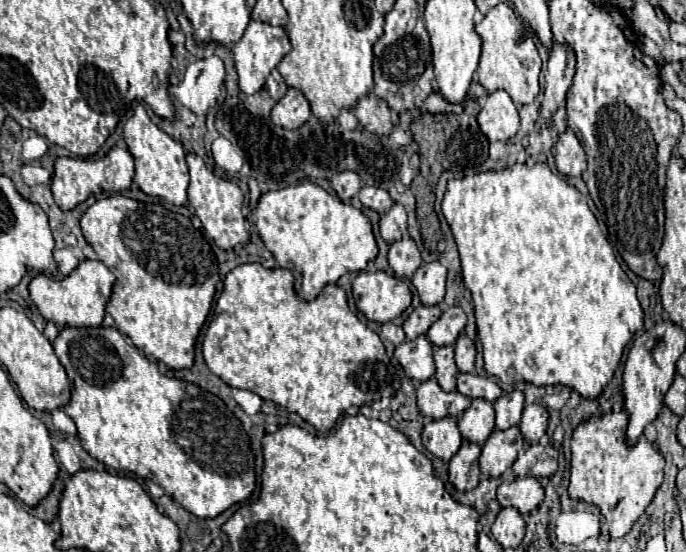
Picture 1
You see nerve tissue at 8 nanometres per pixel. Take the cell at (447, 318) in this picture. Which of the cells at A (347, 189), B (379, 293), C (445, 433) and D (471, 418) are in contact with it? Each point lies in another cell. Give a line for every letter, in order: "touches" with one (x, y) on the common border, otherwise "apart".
A: apart
B: apart
C: apart
D: apart

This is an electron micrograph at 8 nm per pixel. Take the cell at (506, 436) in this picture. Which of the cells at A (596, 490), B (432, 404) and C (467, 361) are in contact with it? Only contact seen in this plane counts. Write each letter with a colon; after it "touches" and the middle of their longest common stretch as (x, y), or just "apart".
A: apart
B: apart
C: apart

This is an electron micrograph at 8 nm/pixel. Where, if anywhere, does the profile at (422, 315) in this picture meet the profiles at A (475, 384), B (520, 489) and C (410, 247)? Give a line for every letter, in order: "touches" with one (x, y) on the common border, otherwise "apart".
A: apart
B: apart
C: apart

